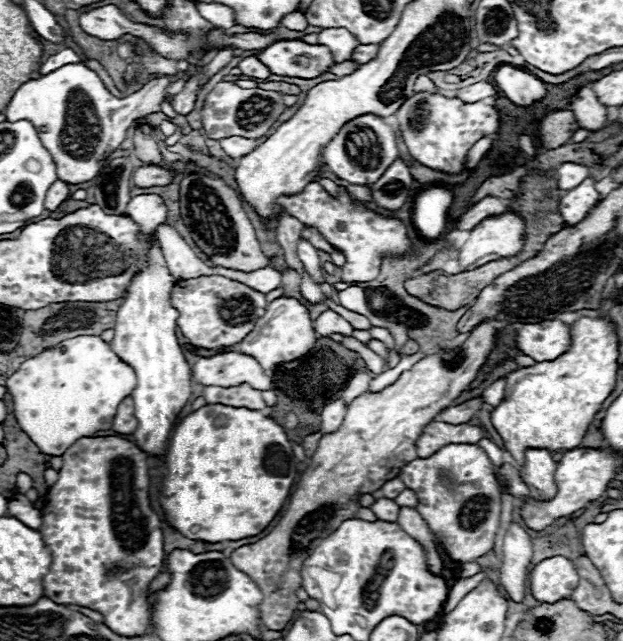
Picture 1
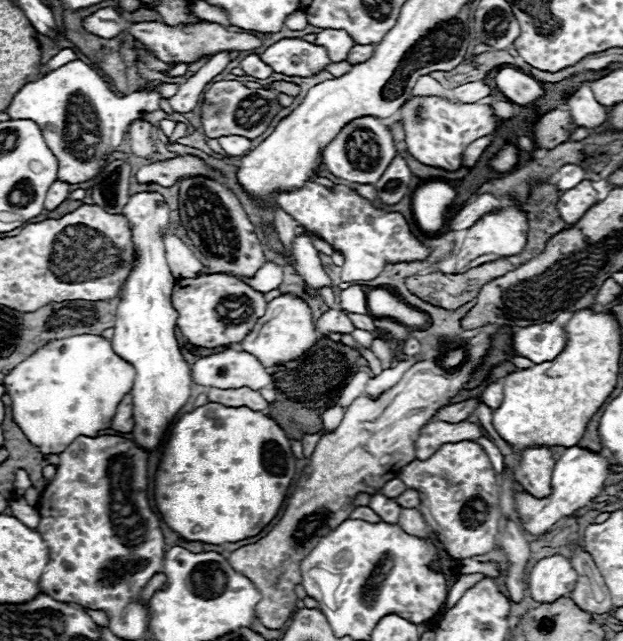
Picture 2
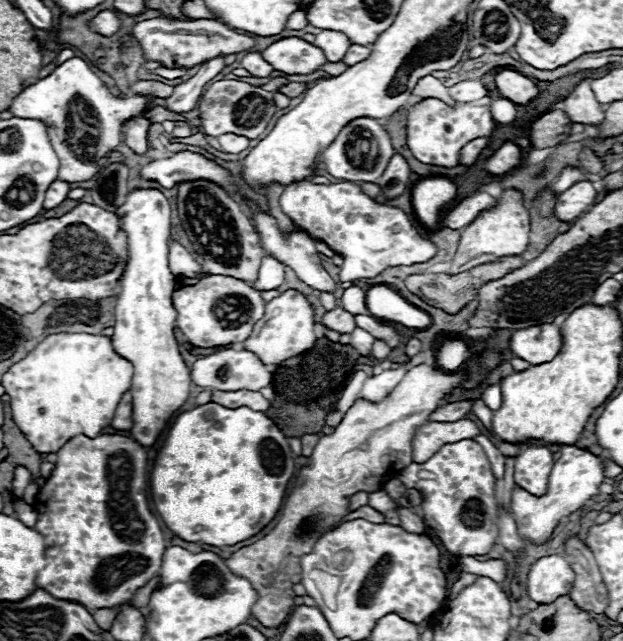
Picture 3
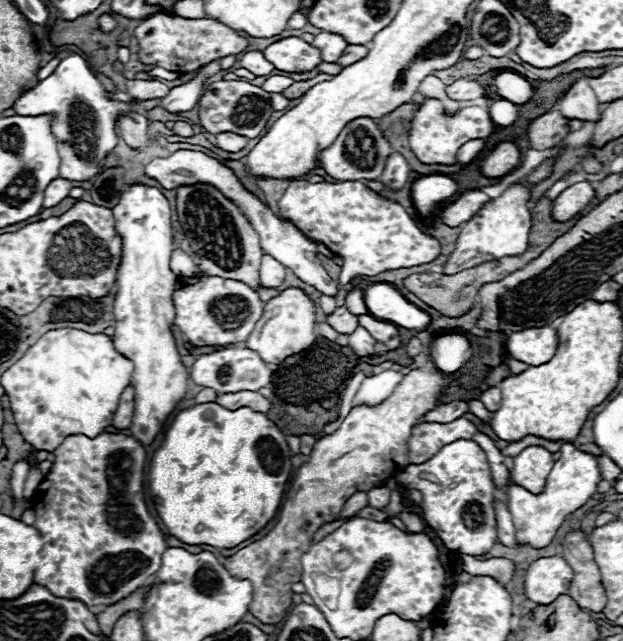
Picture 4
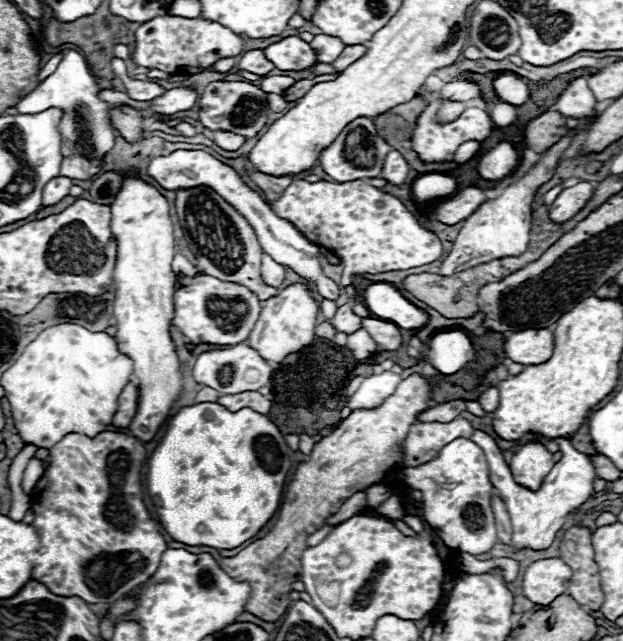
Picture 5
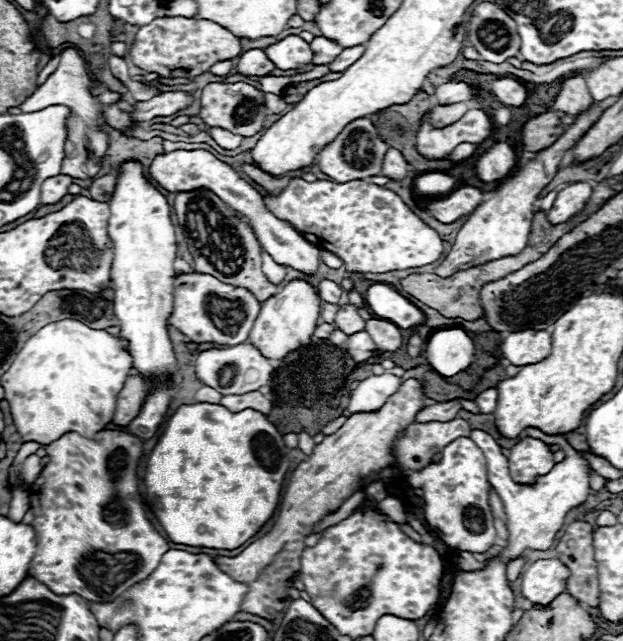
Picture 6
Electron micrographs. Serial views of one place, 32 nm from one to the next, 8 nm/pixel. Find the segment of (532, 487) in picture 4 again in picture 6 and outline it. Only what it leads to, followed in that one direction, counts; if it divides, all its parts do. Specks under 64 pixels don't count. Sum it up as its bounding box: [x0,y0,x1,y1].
[508,438,554,484]

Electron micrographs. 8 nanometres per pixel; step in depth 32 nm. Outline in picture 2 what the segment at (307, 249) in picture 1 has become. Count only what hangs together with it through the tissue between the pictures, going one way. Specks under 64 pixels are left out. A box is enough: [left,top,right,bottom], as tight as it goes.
[294,236,332,288]

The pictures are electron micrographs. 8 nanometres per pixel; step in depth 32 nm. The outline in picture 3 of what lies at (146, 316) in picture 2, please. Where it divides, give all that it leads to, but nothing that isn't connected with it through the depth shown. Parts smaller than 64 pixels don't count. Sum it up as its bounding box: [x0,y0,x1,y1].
[112,190,192,446]

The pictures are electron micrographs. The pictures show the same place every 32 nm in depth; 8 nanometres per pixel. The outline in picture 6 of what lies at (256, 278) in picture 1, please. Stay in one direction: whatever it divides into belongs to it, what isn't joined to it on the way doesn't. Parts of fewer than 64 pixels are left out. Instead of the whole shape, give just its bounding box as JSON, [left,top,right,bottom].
[262,252,284,286]

